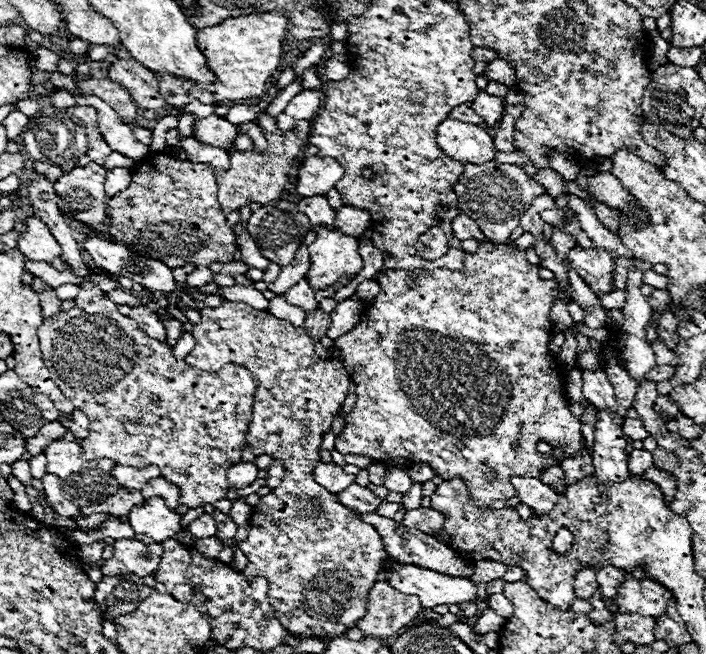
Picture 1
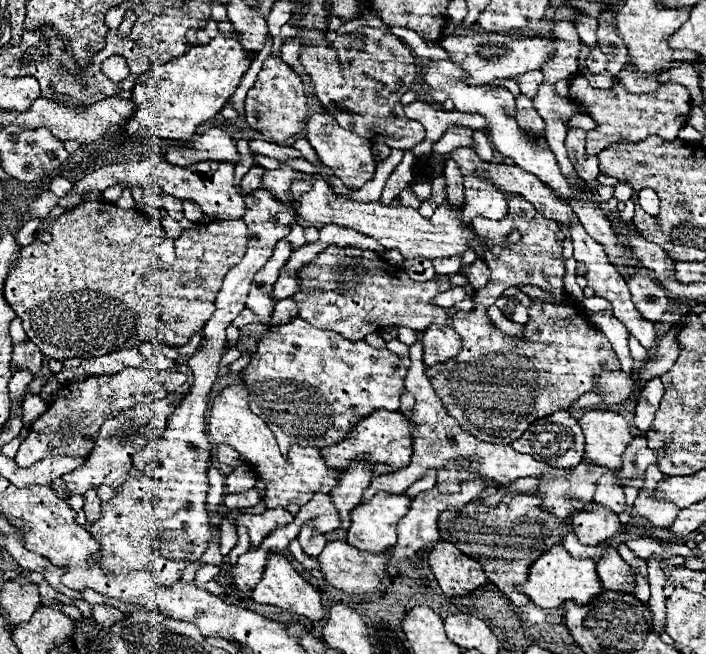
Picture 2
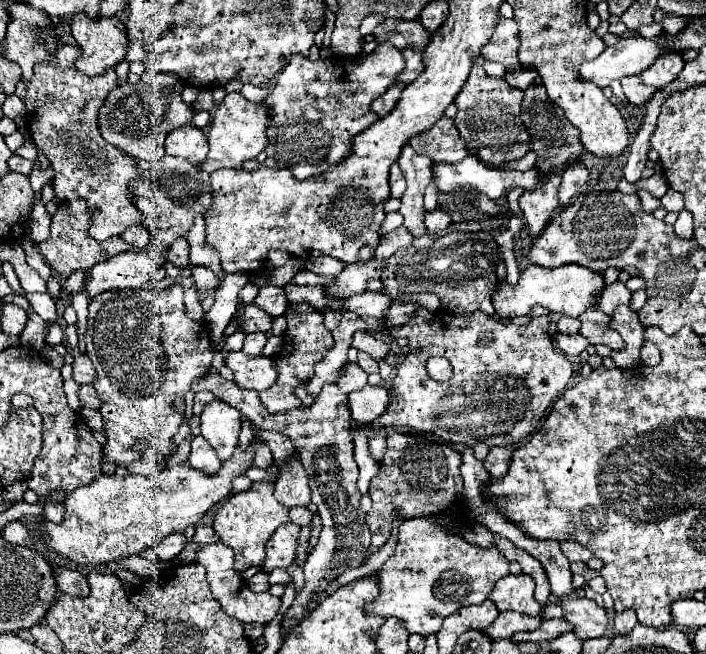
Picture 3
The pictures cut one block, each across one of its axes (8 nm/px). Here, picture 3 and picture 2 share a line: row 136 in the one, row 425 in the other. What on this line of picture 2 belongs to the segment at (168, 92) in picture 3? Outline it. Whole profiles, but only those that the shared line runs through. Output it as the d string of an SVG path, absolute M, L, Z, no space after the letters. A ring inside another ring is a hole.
M168 396L164 400L154 400L150 404L142 404L130 412L122 412L116 418L106 420L106 424L102 426L98 440L88 456L88 460L78 466L74 472L68 472L62 476L62 480L68 486L66 498L70 496L80 496L90 488L98 488L98 486L110 486L110 488L118 488L118 484L122 484L122 480L126 480L128 470L132 466L132 454L140 452L150 440L158 438L164 430L166 430L166 420L170 416L170 412L180 404L184 396Z

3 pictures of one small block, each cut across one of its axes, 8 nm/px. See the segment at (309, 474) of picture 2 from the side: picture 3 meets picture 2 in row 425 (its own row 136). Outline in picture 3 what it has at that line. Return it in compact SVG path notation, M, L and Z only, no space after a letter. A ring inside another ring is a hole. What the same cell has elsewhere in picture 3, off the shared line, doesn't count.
M240 92L226 94L222 104L216 108L210 130L208 130L208 158L198 166L202 172L216 172L220 168L238 170L244 162L256 158L266 148L266 116L260 104L248 102Z

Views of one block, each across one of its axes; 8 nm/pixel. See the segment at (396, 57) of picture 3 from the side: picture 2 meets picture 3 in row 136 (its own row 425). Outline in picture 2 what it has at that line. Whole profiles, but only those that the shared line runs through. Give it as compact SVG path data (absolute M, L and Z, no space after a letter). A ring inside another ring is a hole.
M300 318L262 336L258 352L242 372L250 390L250 408L276 434L282 454L292 444L316 448L338 444L358 420L374 410L386 408L396 412L406 378L406 366L394 352L386 348L376 350L364 340L344 340Z

